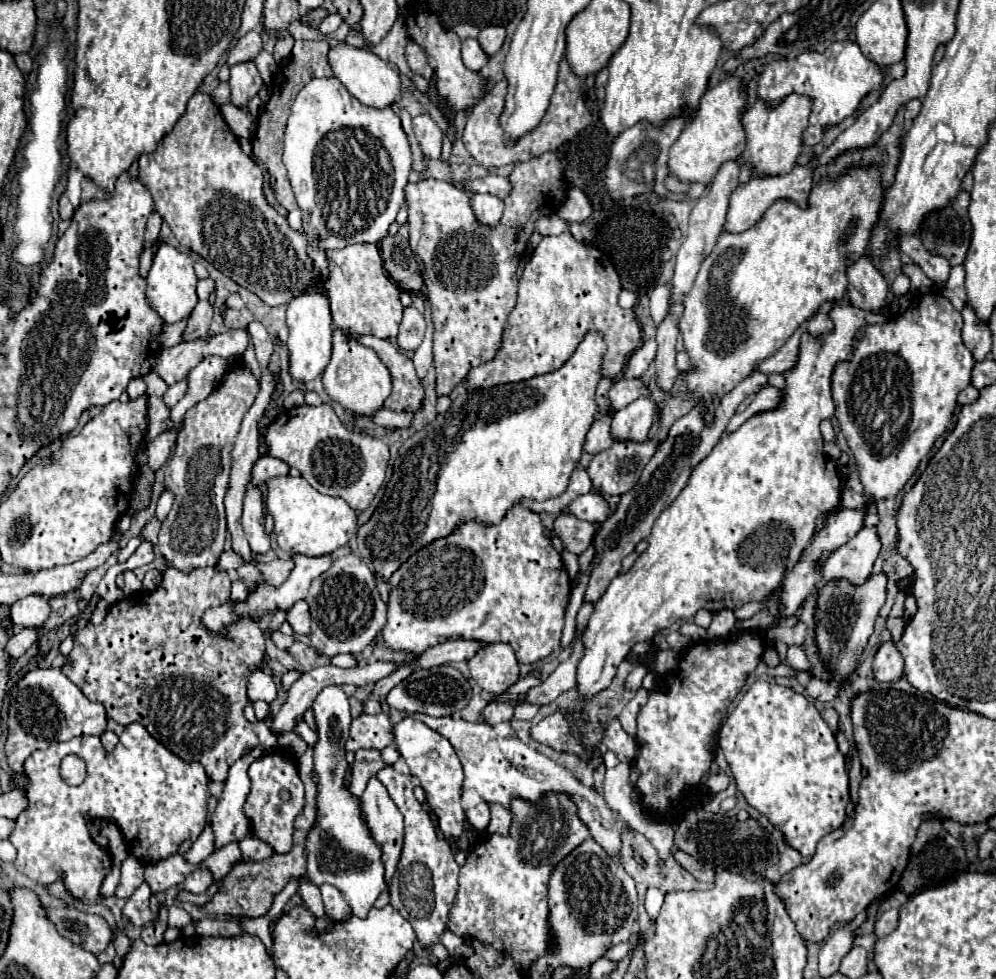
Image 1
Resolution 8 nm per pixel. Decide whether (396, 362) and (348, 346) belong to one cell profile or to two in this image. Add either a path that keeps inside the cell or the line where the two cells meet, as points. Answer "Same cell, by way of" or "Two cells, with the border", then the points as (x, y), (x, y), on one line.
Two cells, with the border (357, 337), (362, 345), (376, 351), (382, 363), (390, 371), (392, 392), (384, 401), (383, 408)

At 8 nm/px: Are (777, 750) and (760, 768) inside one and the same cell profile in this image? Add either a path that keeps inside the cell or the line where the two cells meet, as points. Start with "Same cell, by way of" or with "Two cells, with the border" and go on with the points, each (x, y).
Same cell, by way of (763, 755)

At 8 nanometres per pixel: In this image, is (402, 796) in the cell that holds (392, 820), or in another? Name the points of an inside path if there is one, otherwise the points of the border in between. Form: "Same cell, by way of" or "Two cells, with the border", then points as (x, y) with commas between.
Two cells, with the border (376, 774), (376, 777), (384, 783), (392, 801), (394, 801), (400, 813), (404, 816), (403, 847), (395, 875)

